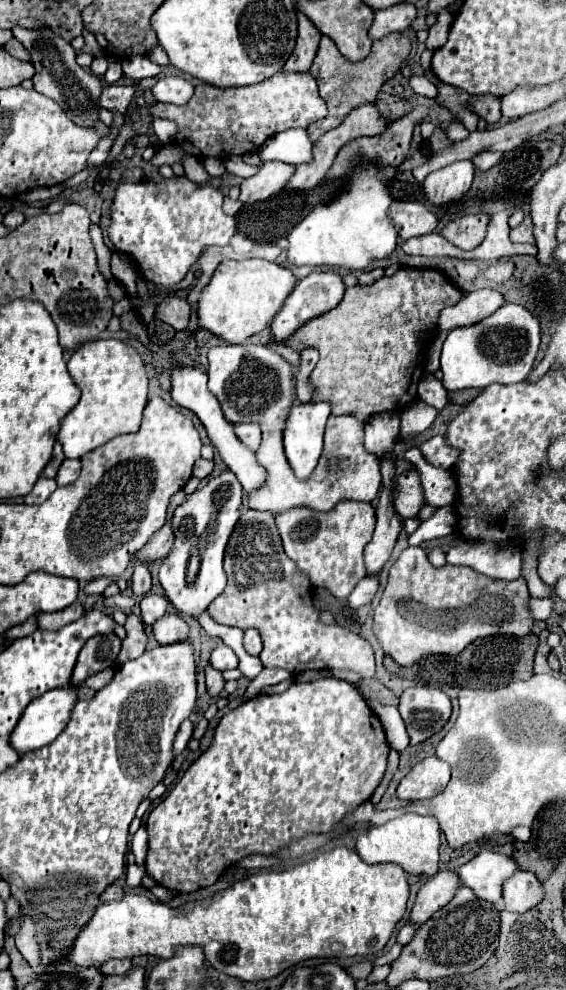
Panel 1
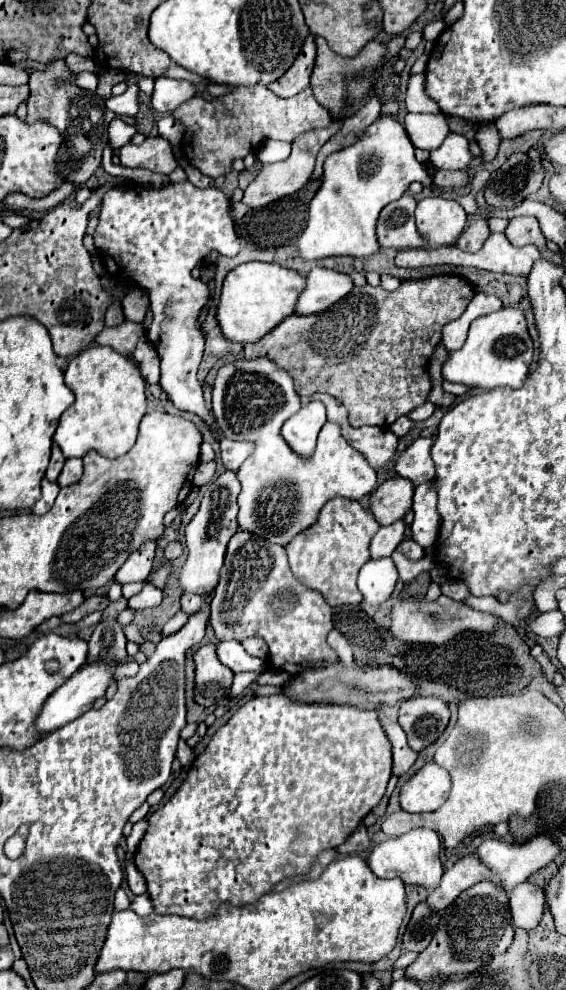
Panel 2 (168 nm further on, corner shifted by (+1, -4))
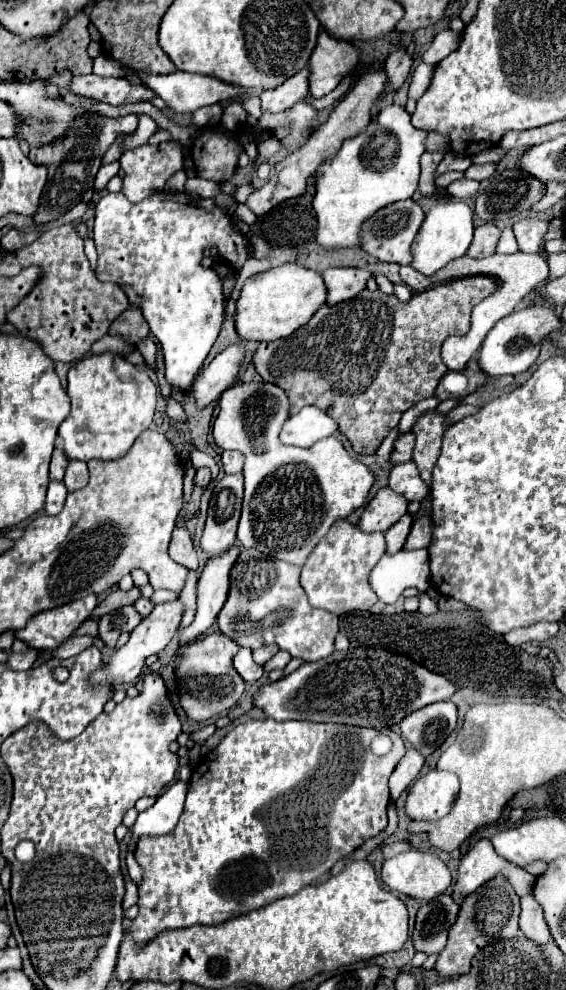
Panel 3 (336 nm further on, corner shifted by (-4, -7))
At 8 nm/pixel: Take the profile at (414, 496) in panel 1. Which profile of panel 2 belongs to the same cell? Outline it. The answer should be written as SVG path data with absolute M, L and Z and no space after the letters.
M392 477L384 481L370 497L370 511L380 525L392 525L404 519L412 507L414 485L406 477Z

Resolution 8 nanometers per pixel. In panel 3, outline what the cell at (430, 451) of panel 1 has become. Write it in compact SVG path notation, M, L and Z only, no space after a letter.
M405 462L405 464L397 464L391 474L389 474L389 484L387 484L393 492L401 494L403 498L407 498L409 502L411 500L417 500L421 502L427 492L429 492L429 486L421 480L419 472L417 472L417 466L411 462Z

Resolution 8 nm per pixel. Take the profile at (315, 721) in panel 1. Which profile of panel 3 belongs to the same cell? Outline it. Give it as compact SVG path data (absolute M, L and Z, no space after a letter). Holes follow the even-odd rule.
M271 718L249 720L235 726L193 770L185 810L177 826L161 836L139 838L135 850L135 860L143 868L137 902L139 914L125 932L133 936L135 944L145 946L165 930L195 924L223 924L225 920L299 892L303 886L329 872L335 862L357 850L365 840L385 830L389 804L387 782L403 756L405 744L401 736L391 730L349 728L305 720L277 722ZM379 734L387 734L393 742L391 752L385 756L377 756L371 746L367 748ZM223 876L231 882L231 888L241 886L241 890L223 892L219 888Z

